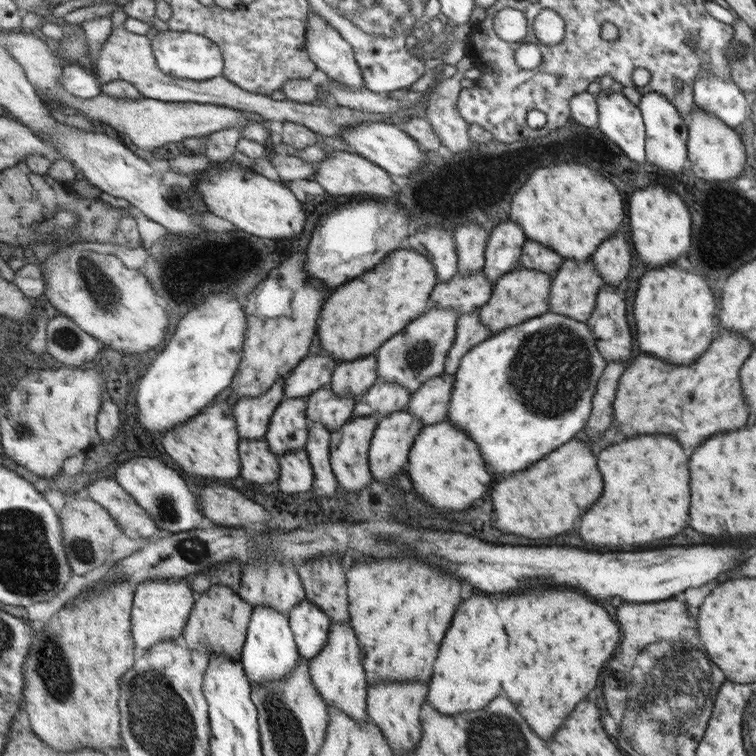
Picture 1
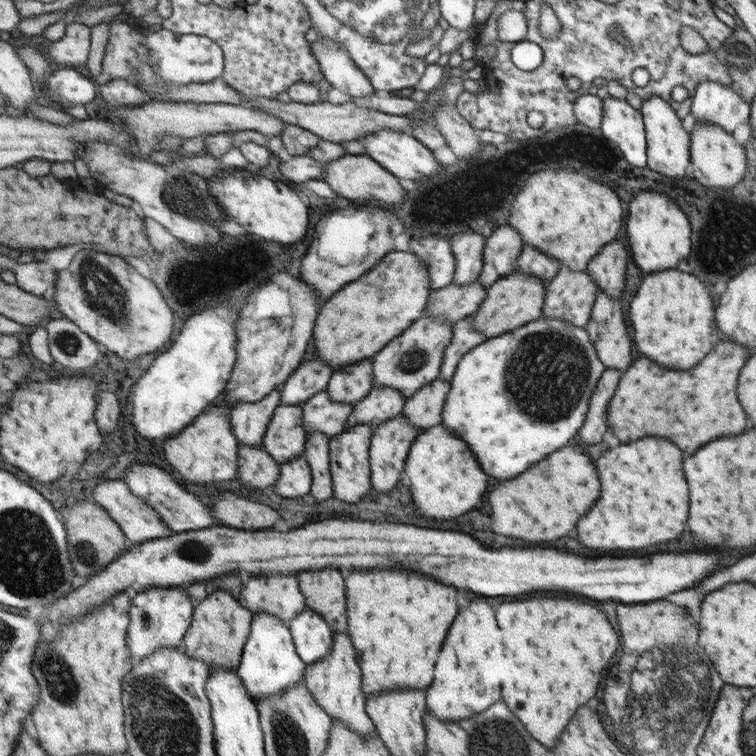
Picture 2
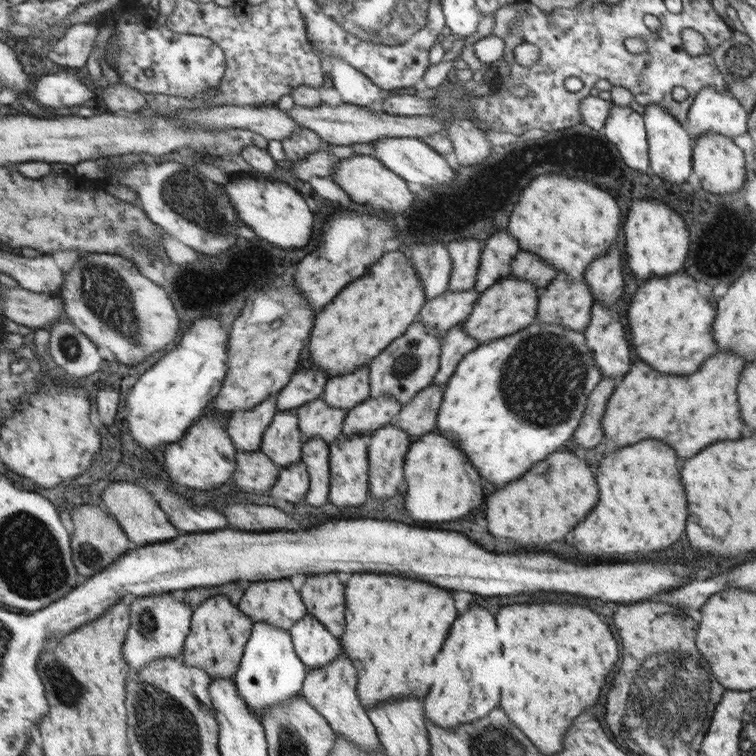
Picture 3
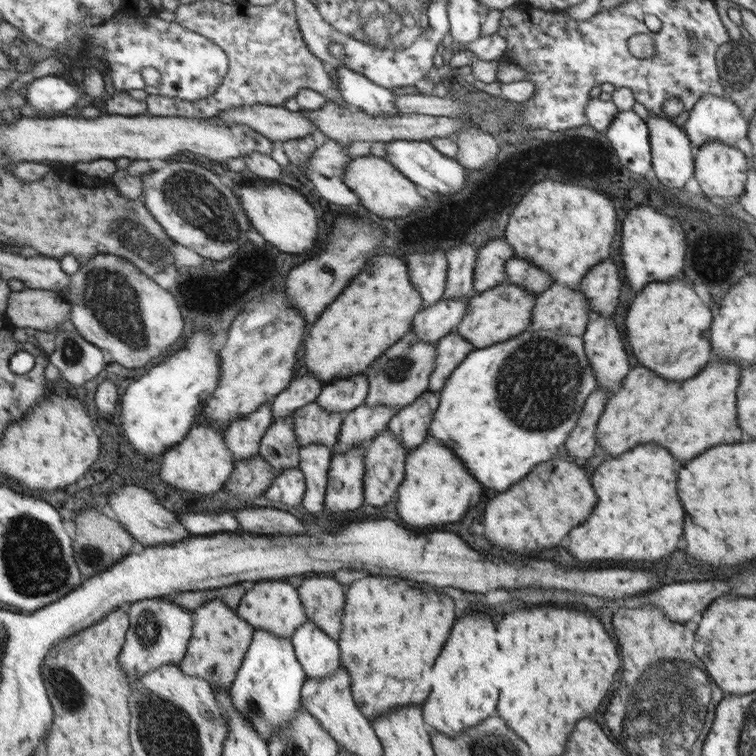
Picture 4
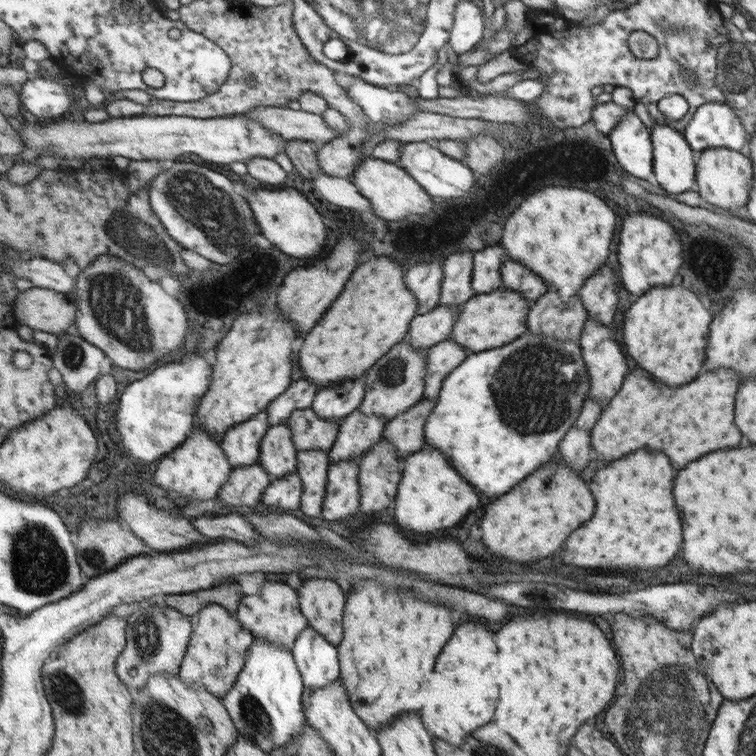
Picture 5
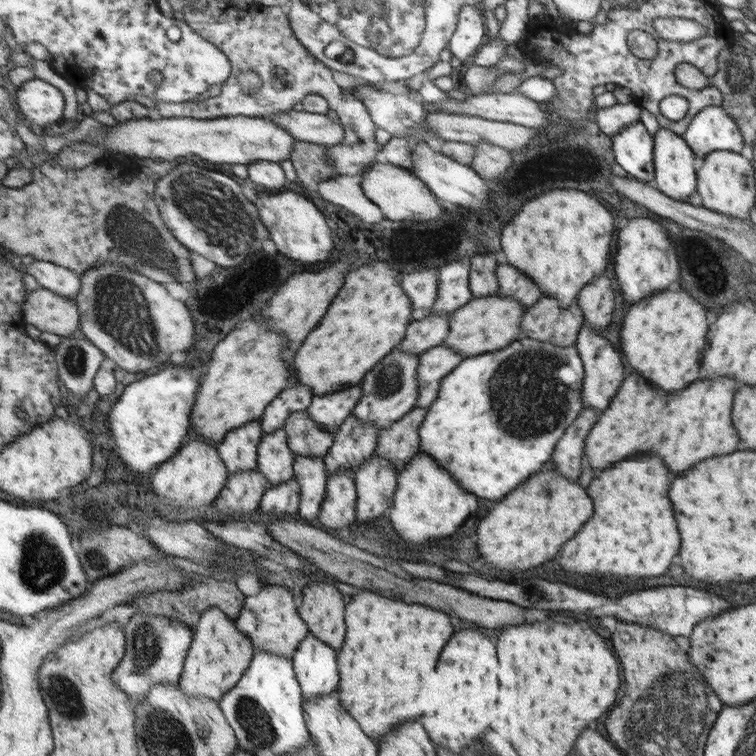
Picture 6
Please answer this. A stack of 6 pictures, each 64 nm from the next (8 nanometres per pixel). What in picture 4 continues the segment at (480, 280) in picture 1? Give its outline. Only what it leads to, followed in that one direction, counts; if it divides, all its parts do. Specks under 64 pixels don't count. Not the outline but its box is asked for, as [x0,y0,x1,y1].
[411,298,471,343]

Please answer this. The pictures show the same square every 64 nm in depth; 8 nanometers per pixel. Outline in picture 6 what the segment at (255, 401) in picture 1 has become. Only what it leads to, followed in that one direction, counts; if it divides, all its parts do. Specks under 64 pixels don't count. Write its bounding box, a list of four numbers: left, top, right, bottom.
[218,418,264,474]

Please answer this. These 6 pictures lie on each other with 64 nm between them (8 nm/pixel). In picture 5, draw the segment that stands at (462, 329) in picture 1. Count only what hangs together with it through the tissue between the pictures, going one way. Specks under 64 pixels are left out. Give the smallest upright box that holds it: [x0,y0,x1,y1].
[422,339,470,400]

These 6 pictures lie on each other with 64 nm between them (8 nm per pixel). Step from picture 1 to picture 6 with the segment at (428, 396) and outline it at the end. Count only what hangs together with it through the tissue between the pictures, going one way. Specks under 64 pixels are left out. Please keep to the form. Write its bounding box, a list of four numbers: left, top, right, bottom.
[375,408,427,469]

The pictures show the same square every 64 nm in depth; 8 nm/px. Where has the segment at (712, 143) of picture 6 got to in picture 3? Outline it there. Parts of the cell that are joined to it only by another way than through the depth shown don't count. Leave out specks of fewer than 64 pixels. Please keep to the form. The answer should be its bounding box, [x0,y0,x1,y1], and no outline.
[688,88,748,138]

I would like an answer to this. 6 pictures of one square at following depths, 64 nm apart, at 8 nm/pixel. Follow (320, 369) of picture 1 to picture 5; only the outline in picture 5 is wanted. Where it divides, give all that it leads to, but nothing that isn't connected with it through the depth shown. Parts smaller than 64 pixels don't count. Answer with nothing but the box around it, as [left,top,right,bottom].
[269,378,320,427]

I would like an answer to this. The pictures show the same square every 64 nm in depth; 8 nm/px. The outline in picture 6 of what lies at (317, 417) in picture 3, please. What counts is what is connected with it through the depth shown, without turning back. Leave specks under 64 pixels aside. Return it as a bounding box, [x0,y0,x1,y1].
[285,411,337,457]

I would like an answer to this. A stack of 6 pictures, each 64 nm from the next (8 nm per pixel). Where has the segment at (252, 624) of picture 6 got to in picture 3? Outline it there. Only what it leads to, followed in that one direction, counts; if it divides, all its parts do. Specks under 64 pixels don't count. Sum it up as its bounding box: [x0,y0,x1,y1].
[239,578,309,633]

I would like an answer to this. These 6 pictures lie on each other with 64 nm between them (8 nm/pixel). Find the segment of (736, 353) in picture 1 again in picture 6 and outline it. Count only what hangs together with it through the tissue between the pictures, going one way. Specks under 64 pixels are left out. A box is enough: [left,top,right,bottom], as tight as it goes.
[584,372,740,472]

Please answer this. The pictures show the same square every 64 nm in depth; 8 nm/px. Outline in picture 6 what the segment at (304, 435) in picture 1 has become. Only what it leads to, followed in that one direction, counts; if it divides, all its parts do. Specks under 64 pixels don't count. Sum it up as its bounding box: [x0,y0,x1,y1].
[259,428,297,486]

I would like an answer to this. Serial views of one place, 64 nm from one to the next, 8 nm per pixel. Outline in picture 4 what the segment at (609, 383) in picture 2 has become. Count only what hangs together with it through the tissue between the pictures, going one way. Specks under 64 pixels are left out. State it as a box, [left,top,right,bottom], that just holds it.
[564,388,608,466]

